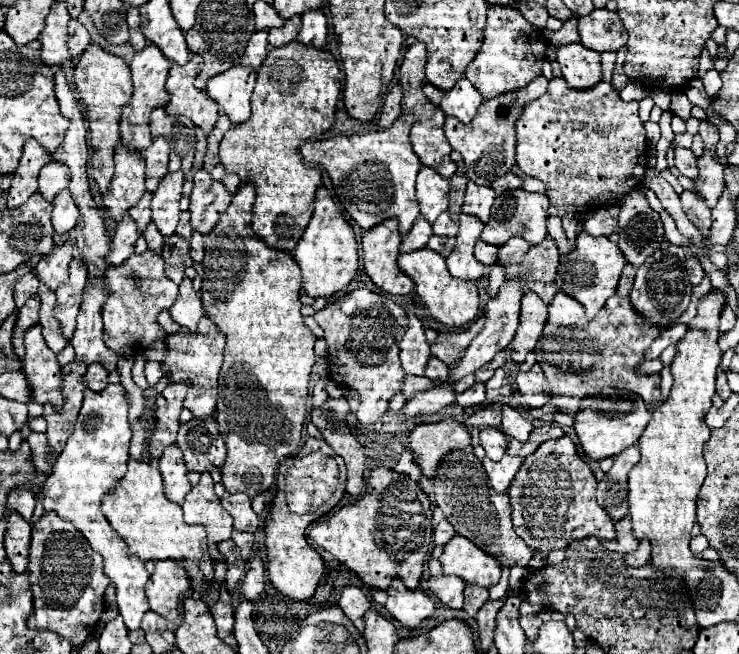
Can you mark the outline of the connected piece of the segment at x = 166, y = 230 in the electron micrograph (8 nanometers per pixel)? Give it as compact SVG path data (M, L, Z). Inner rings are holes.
M183 172L167 174L151 200L151 220L163 236L173 236L175 226L179 222L179 200L181 200L181 186L183 186Z

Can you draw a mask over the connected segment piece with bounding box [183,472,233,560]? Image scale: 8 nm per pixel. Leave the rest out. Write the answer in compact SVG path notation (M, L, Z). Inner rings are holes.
M203 472L199 484L193 486L185 496L183 512L187 524L201 524L207 530L209 552L215 560L219 560L221 556L217 552L217 544L231 538L233 520L219 504L219 498L213 490L213 478L209 472Z

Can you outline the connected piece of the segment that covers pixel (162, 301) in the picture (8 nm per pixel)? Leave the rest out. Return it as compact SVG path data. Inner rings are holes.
M151 250L141 256L133 254L121 266L109 266L103 274L107 300L101 306L101 316L105 324L105 344L117 354L133 356L141 354L155 340L165 340L167 334L157 322L157 314L167 310L177 296L177 284L167 280L163 258Z

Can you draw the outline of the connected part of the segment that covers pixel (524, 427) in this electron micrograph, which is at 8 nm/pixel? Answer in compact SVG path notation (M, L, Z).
M503 406L503 424L501 424L501 432L509 438L515 438L519 442L527 442L529 434L533 430L533 424L523 418L523 414L515 408Z

